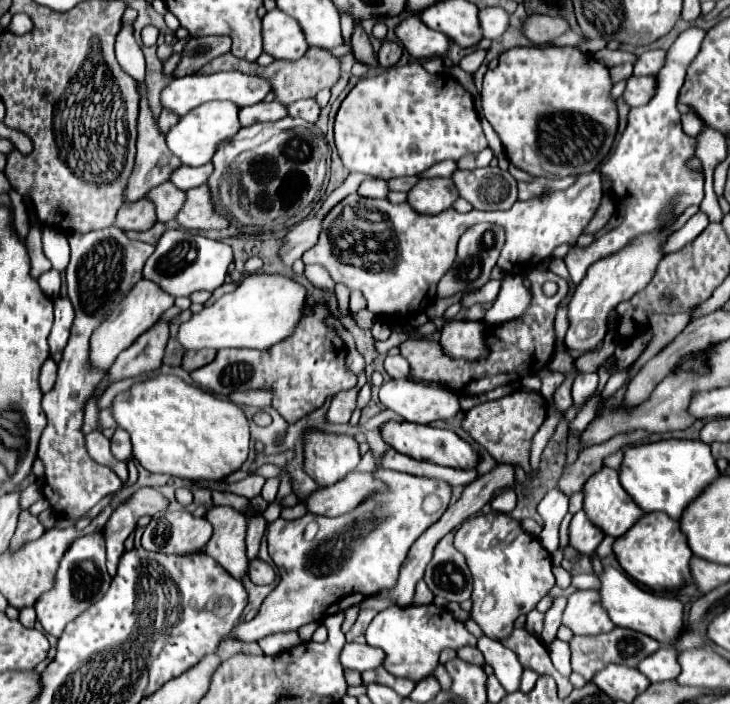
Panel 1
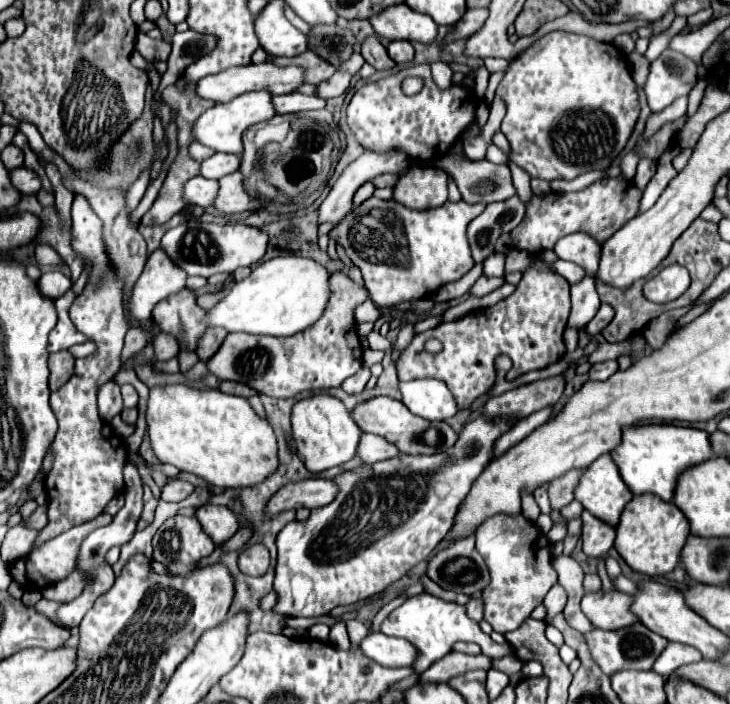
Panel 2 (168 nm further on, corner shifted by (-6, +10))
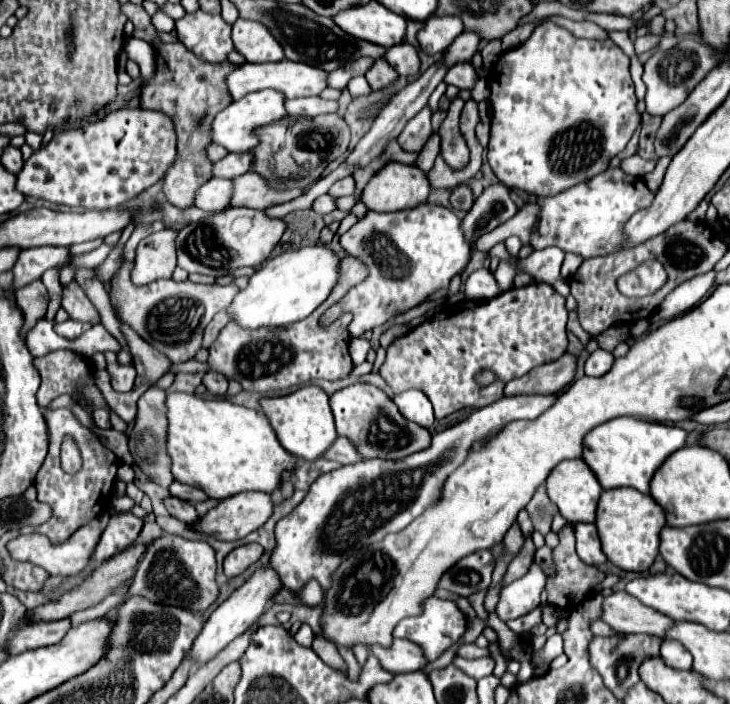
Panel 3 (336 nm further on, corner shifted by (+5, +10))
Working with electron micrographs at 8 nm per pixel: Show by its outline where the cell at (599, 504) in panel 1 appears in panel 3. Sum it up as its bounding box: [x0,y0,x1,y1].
[545,458,603,522]

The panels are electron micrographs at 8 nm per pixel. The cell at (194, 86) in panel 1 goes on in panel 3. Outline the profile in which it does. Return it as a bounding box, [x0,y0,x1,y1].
[227,59,327,100]

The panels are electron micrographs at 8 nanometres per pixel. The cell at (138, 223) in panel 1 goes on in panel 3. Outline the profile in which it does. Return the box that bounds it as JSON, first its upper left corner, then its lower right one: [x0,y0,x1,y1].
[121,2,237,208]

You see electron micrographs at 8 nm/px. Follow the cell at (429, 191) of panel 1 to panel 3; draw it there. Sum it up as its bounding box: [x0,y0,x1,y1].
[361,162,429,212]

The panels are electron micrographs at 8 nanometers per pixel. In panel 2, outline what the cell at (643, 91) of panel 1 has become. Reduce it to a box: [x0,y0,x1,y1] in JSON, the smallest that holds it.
[644,50,696,112]

